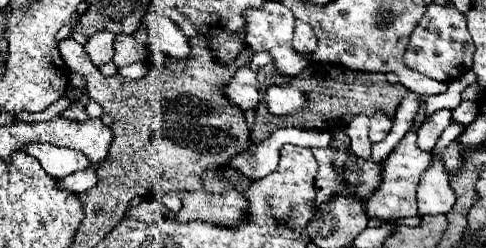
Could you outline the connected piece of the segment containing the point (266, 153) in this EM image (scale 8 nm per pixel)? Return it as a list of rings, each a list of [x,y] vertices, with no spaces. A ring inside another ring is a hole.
[[[280,128],[262,142],[250,142],[248,148],[242,150],[242,154],[234,156],[228,162],[228,168],[238,170],[248,180],[258,180],[276,170],[276,150],[280,150],[280,146],[298,144],[314,148],[314,146],[328,146],[330,140],[332,140],[330,134],[320,130]]]

